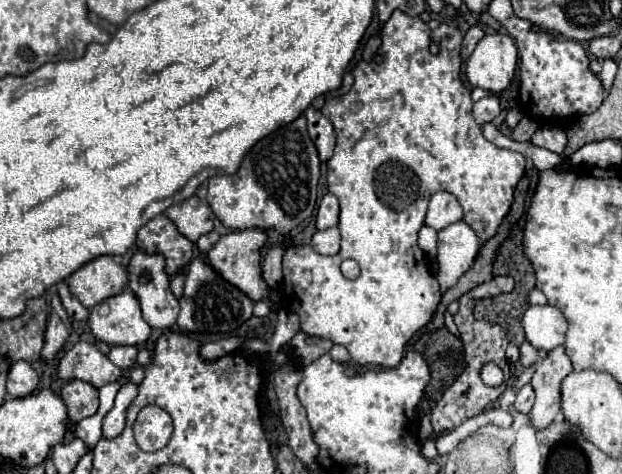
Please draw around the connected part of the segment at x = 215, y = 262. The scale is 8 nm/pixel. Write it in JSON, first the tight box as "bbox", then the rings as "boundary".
{"bbox":[206,230,272,302],"boundary":[[[240,230],[240,232],[230,232],[222,236],[214,248],[206,254],[206,262],[230,284],[234,284],[238,290],[242,290],[252,302],[260,302],[266,296],[270,298],[272,288],[266,286],[262,272],[260,272],[260,252],[266,242],[266,232],[264,230]]]}

